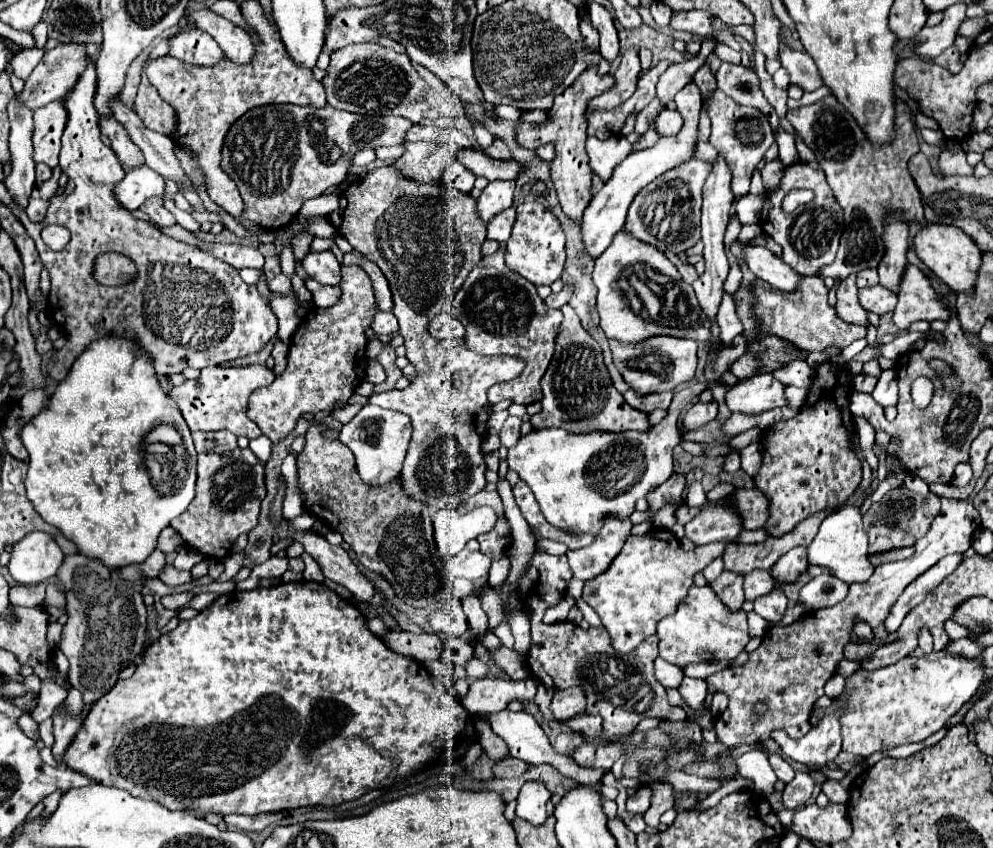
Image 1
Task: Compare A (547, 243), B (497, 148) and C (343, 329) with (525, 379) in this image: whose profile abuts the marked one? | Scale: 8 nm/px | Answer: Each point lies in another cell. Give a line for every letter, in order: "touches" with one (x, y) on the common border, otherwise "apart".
A: touches (516, 271)
B: apart
C: apart

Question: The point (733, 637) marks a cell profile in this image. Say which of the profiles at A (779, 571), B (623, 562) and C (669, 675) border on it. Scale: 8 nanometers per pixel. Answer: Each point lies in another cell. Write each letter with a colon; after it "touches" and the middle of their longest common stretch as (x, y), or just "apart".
A: apart
B: touches (675, 611)
C: touches (670, 663)

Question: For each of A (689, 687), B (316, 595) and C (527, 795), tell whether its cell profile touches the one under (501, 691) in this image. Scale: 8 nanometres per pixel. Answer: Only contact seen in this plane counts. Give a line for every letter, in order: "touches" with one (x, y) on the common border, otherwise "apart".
A: apart
B: touches (465, 709)
C: apart

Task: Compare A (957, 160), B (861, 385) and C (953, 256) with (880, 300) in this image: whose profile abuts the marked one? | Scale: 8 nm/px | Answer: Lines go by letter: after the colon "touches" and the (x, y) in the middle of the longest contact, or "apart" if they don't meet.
A: apart
B: apart
C: apart

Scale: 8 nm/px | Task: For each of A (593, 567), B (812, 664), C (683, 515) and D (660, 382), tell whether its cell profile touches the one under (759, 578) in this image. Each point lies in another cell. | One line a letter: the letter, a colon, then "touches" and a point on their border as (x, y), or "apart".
A: apart
B: apart
C: apart
D: apart

